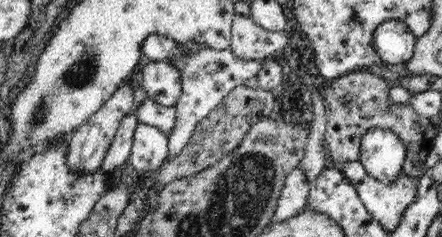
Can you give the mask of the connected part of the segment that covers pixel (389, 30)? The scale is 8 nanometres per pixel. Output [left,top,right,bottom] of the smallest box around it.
[373,21,417,63]

